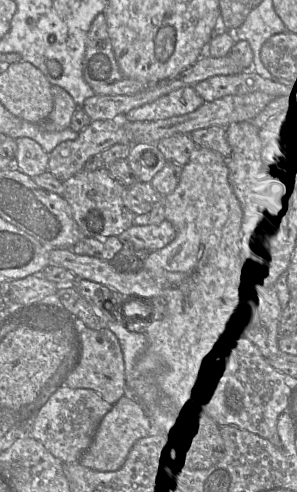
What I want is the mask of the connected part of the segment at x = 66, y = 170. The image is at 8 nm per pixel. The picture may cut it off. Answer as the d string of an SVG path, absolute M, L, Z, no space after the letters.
M125 115L92 120L76 139L61 142L48 154L48 171L63 182L83 170L92 156L114 144L130 143L131 134L123 127L126 120Z

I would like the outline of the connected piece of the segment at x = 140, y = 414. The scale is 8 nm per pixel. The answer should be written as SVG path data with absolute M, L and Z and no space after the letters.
M122 396L101 420L93 441L79 460L89 469L99 472L113 472L122 467L129 451L139 440L150 434L150 424L141 403L131 397Z

